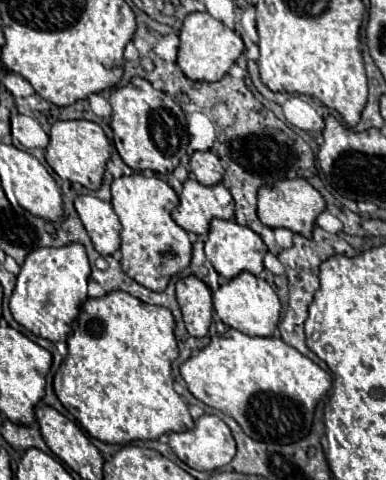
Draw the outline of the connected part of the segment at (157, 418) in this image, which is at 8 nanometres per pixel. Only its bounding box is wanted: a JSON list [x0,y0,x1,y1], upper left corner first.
[54,292,194,444]

